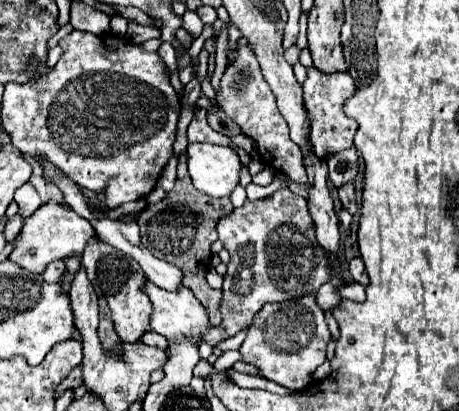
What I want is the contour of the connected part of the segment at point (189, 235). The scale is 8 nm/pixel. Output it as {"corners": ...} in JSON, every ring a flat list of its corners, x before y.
{"corners":[[186,156,178,160,178,178,176,186,168,196,156,204,150,204,142,210,138,216,138,226,142,234,142,244,146,248,152,248,152,254,156,258,162,258,166,262,172,262,184,272,184,286,194,292,194,296,204,304,210,324,218,326,220,324,220,300,222,300,222,290,212,290,206,282,206,268,210,262,210,244,216,240,216,224,220,216,226,212,222,210,222,200,210,198,202,192,198,192,188,176,186,168]]}

